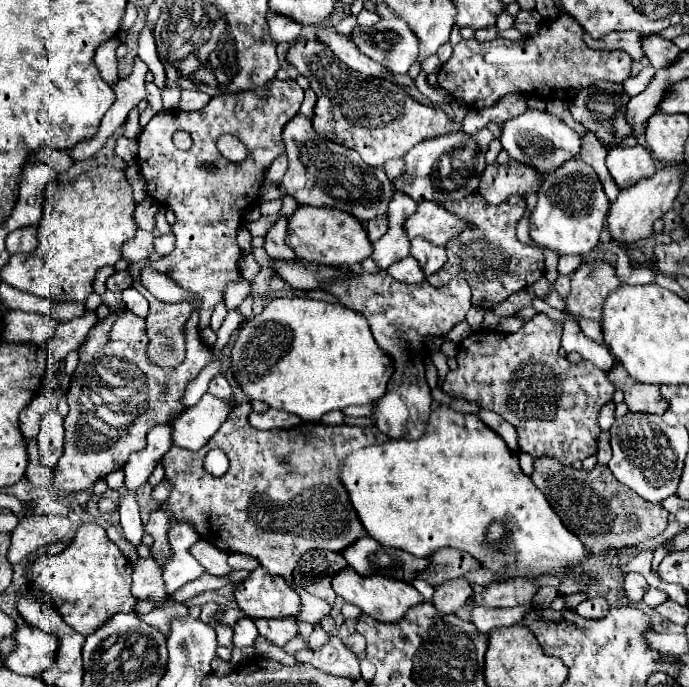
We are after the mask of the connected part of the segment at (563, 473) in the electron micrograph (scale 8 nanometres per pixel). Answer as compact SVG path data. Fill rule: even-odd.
M550 456L534 458L532 482L542 490L552 510L560 516L562 524L586 544L590 552L606 552L612 548L638 546L644 540L660 536L668 524L668 510L662 504L652 504L636 492L620 484L608 466L596 464L594 470L576 470L564 466Z

